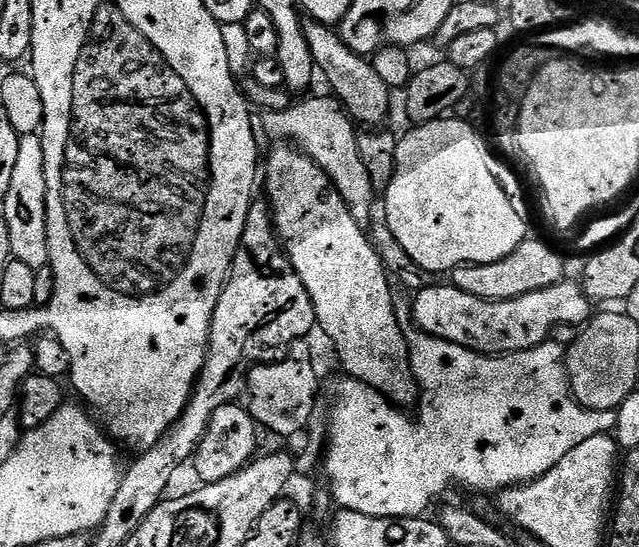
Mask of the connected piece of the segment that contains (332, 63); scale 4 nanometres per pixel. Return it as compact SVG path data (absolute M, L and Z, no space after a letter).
M304 19L303 30L309 42L309 50L313 54L316 69L327 79L330 95L341 105L343 112L356 125L379 126L387 116L387 107L391 104L392 93L381 82L374 63L368 57L358 56L349 50L334 27L318 24L316 20Z

